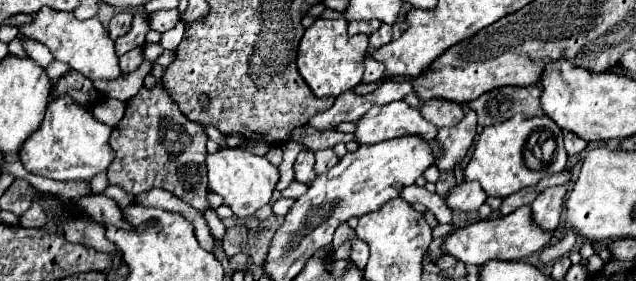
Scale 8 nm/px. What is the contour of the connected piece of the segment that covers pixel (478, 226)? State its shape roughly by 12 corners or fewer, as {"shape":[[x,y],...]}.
{"shape":[[530,206],[456,228],[440,250],[464,264],[520,260],[552,232]]}

